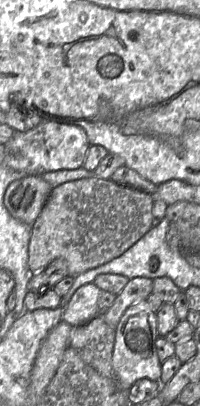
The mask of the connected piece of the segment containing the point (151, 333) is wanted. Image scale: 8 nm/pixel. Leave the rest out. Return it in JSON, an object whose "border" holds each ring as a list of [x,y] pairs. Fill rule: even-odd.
{"border":[[[146,300],[132,304],[122,315],[116,329],[112,365],[120,389],[129,390],[141,378],[159,381],[162,370],[156,351],[157,319]]]}

